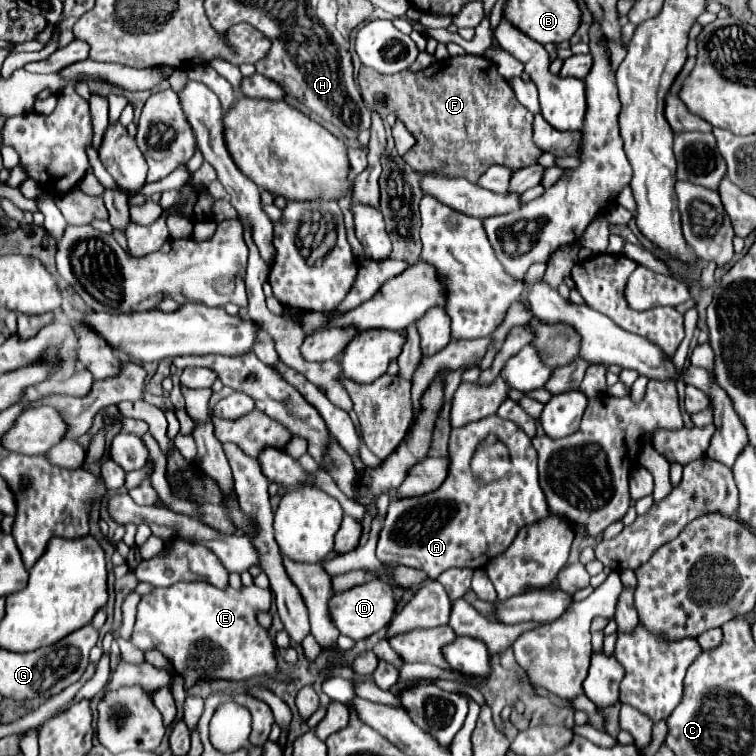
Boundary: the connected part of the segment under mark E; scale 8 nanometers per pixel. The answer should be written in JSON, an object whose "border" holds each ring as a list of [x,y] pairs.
{"border":[[[179,582],[169,588],[153,588],[137,606],[137,622],[129,642],[141,652],[157,648],[183,678],[185,690],[199,680],[275,678],[279,674],[275,642],[257,624],[257,612],[267,612],[269,604],[271,590],[257,586],[219,590],[207,582]]]}

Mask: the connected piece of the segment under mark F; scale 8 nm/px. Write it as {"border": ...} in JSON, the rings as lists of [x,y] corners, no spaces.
{"border":[[[465,54],[465,56],[445,58],[441,62],[439,60],[433,62],[425,70],[419,70],[419,72],[401,70],[391,76],[379,74],[367,66],[361,66],[357,82],[361,88],[363,102],[369,106],[369,110],[375,110],[381,118],[387,118],[389,114],[393,114],[411,132],[411,136],[415,138],[415,146],[403,156],[403,160],[417,172],[437,170],[445,176],[467,178],[475,184],[491,164],[515,166],[517,170],[517,168],[535,164],[539,154],[543,154],[533,144],[533,138],[531,138],[533,114],[523,104],[519,104],[507,80],[497,72],[497,66],[483,56]]]}

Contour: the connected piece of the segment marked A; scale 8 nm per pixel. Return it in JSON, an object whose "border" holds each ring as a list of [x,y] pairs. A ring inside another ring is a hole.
{"border":[[[489,416],[463,428],[451,430],[449,440],[451,468],[447,480],[435,492],[423,496],[391,496],[391,504],[377,542],[377,558],[383,564],[397,562],[409,568],[417,568],[427,572],[433,580],[443,570],[453,566],[483,568],[491,558],[509,548],[523,526],[551,516],[545,494],[537,480],[537,450],[533,448],[531,438],[515,422]],[[489,434],[497,436],[497,440],[509,448],[511,470],[501,480],[481,482],[471,470],[471,458],[477,444]]]}

